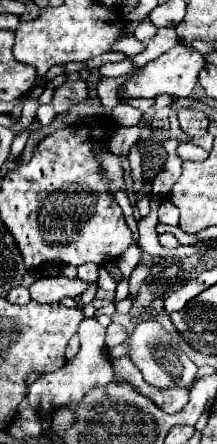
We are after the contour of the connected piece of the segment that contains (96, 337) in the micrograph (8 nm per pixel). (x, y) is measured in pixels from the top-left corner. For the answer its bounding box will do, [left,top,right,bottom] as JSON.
[28,318,114,412]

